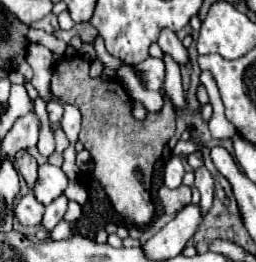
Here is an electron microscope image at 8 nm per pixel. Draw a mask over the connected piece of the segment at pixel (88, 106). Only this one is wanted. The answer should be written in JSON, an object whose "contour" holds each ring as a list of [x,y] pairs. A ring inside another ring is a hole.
{"contour":[[[75,56],[71,62],[61,60],[51,78],[51,90],[63,102],[77,106],[83,114],[83,126],[79,134],[79,142],[89,150],[93,160],[93,176],[103,186],[107,198],[113,208],[135,226],[147,226],[155,218],[155,206],[151,200],[151,174],[155,162],[161,158],[165,144],[175,134],[175,112],[165,102],[163,110],[153,114],[149,112],[143,122],[137,122],[131,116],[131,98],[125,92],[123,84],[113,80],[89,78],[89,62],[83,62]],[[89,122],[95,122],[89,126]]]}

